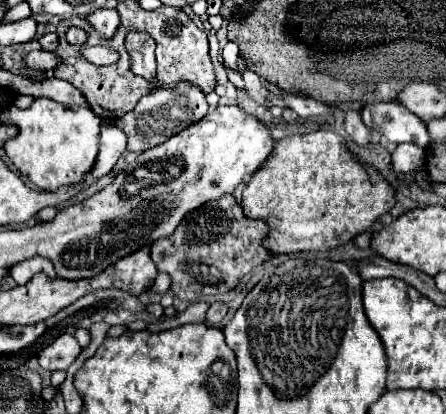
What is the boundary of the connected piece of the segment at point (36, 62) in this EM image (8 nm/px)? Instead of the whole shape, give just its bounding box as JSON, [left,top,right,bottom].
[25,50,61,72]

